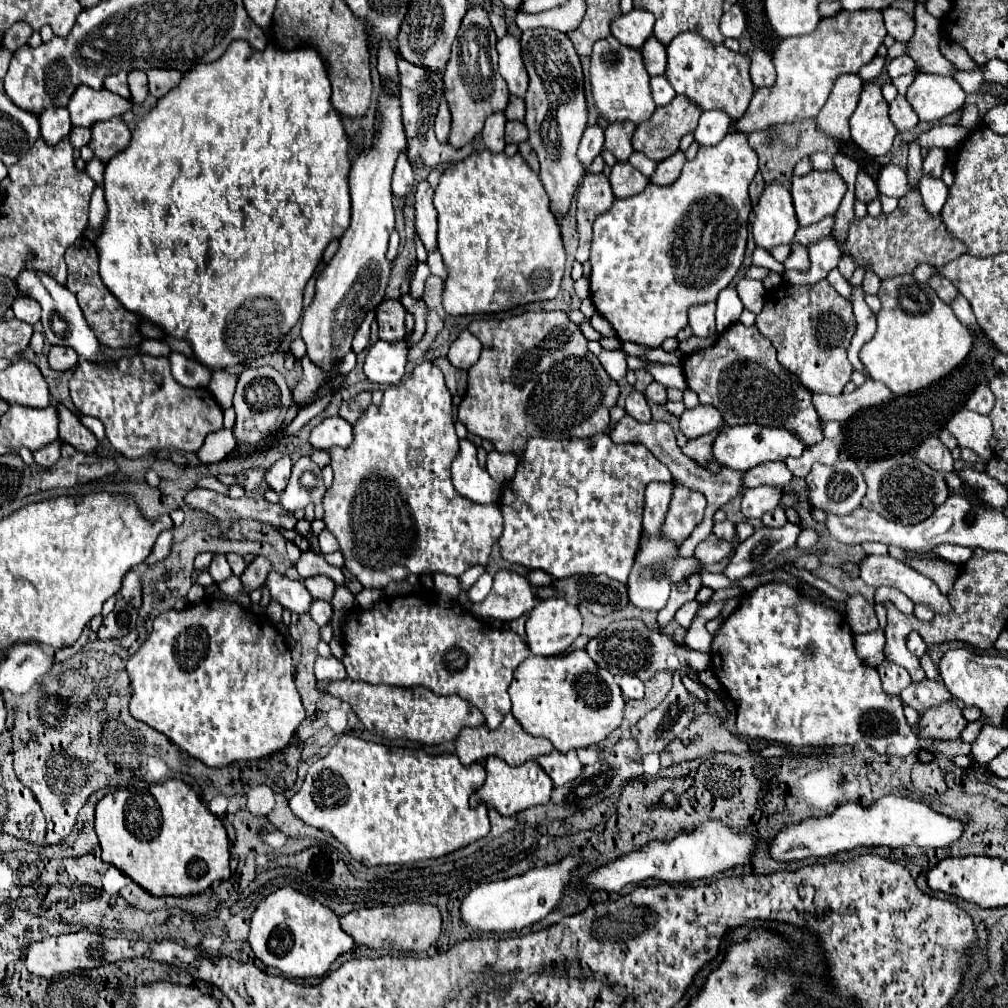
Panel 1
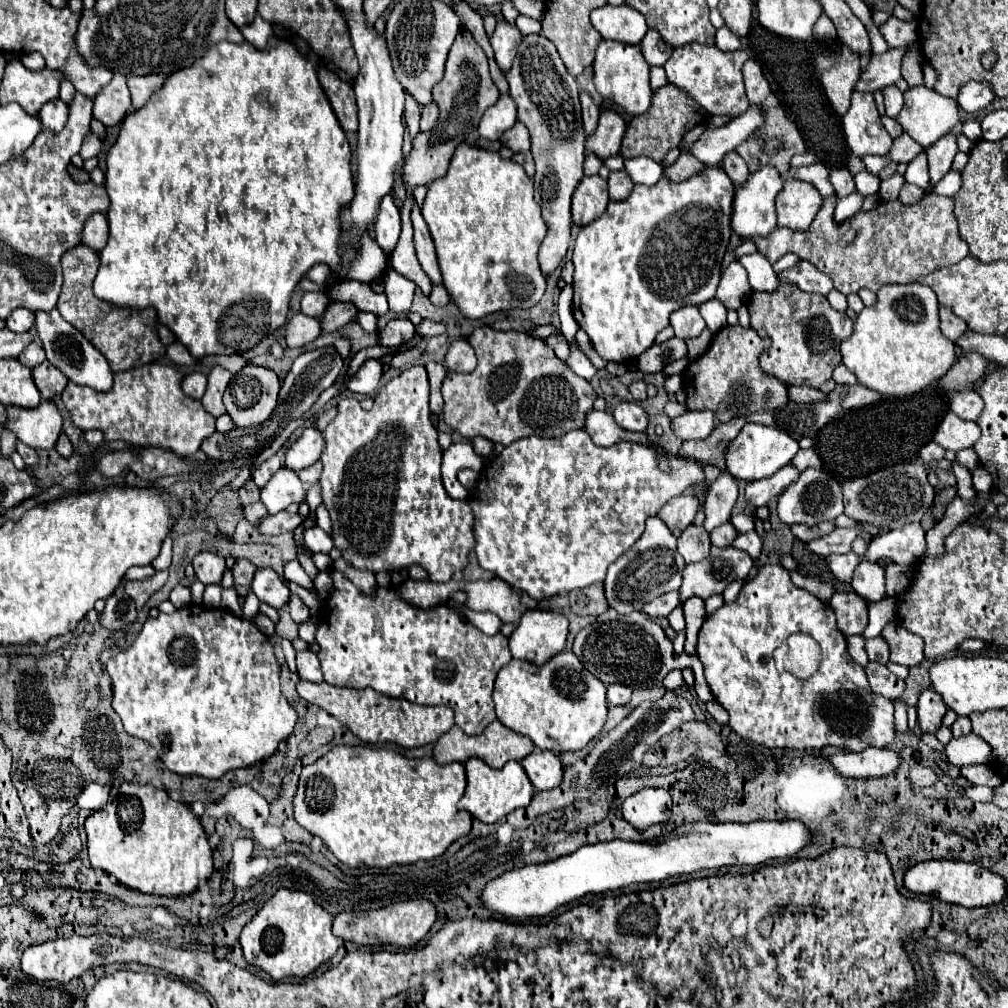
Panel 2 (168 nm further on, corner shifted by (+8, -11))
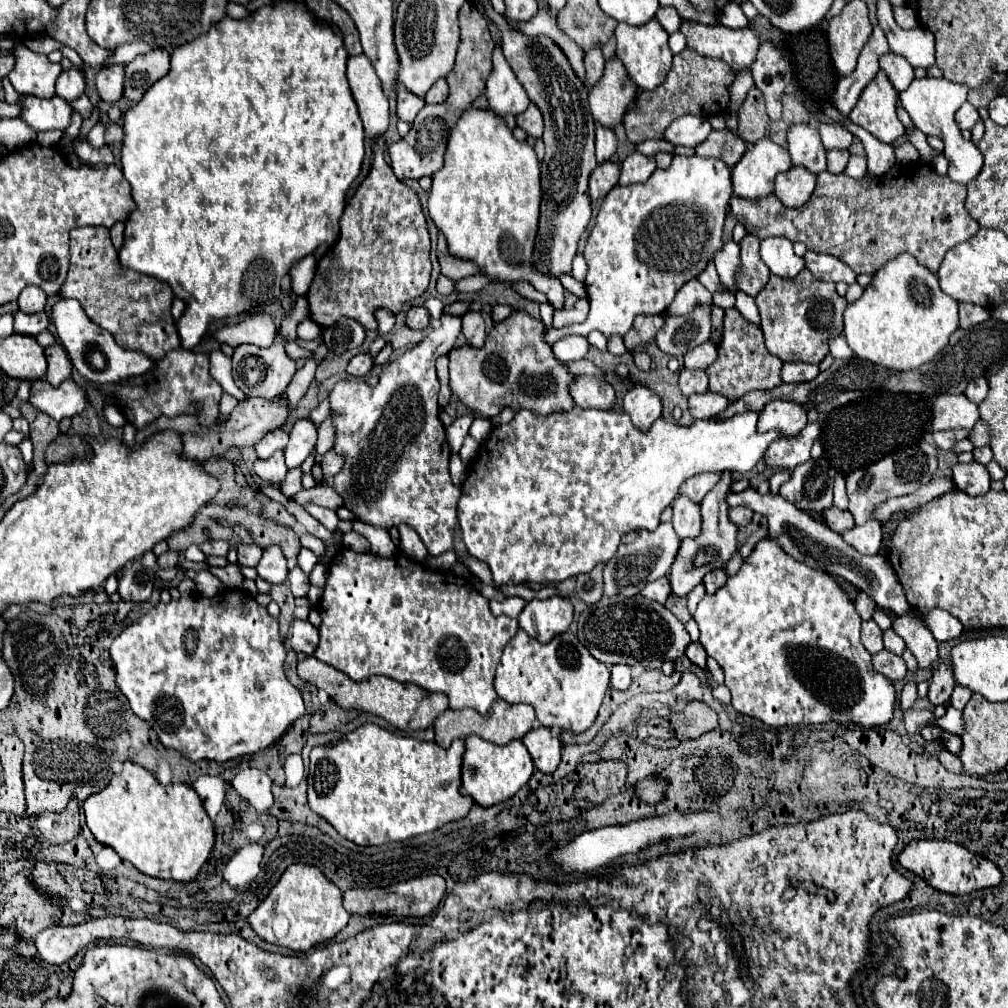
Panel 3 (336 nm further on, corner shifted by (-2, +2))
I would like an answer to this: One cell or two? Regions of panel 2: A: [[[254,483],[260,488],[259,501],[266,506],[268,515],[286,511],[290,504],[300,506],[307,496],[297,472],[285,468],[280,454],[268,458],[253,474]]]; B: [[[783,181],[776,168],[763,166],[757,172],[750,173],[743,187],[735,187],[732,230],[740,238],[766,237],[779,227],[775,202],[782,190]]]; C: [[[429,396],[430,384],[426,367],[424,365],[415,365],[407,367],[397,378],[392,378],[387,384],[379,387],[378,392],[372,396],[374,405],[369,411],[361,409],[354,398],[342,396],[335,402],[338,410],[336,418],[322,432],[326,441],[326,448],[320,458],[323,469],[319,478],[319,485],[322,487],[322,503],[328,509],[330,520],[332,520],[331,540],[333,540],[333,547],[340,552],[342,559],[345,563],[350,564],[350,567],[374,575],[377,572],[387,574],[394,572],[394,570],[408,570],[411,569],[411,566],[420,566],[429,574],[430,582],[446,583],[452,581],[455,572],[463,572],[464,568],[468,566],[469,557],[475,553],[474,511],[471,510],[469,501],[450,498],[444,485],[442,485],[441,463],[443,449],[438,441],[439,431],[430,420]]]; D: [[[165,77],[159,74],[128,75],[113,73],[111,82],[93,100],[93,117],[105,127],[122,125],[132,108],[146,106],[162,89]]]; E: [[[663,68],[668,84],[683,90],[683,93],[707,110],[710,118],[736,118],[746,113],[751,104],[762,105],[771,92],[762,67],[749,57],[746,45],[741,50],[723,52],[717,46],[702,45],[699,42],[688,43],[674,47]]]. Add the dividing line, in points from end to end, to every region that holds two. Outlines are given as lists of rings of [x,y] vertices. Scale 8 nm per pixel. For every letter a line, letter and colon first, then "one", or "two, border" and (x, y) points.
A: two, border (283, 465), (272, 477), (260, 489)
B: one
C: one
D: two, border (127, 77), (126, 85), (133, 107)
E: two, border (750, 58), (742, 65), (741, 71), (744, 93), (751, 103)

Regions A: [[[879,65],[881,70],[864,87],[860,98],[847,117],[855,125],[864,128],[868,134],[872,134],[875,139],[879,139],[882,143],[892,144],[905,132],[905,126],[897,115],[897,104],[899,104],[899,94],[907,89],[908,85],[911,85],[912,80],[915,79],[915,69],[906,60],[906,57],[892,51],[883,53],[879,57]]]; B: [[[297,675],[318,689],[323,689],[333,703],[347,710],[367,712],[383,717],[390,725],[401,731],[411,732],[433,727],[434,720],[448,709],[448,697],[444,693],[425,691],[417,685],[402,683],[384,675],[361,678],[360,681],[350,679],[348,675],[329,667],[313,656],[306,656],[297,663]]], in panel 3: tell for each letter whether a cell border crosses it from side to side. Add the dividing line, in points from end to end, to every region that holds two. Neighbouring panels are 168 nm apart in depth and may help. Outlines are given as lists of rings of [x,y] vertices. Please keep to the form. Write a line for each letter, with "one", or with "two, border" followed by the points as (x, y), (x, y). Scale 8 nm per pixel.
A: two, border (881, 70), (884, 71), (891, 85), (899, 93)
B: one

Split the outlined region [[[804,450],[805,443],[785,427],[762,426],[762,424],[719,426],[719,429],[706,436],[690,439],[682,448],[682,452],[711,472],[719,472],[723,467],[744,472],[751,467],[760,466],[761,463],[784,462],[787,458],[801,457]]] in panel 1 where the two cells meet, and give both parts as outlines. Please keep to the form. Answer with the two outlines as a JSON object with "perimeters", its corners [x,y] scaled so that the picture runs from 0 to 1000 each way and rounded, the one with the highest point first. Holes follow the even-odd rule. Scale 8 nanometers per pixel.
{"perimeters":[[[[756,421],[718,422],[707,439],[708,453],[715,462],[733,468],[742,467],[745,463],[754,462],[755,459],[778,458],[781,454],[795,453],[798,446],[799,439],[779,424],[756,423]]],[[[713,423],[713,426],[702,430],[700,433],[685,436],[681,441],[679,441],[679,444],[677,444],[677,448],[705,468],[713,468],[717,462],[715,462],[714,458],[708,453],[707,439],[710,438],[716,426],[717,423]]]]}

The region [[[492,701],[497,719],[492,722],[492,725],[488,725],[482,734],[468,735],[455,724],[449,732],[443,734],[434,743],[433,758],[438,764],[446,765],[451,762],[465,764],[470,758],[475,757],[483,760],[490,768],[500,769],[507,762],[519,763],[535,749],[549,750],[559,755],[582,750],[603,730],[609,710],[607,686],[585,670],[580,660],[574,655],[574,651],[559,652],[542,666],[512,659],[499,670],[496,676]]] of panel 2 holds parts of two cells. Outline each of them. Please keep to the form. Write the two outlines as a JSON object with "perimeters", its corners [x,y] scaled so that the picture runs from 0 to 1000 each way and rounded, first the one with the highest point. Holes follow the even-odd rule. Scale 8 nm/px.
{"perimeters":[[[[559,646],[538,661],[508,654],[495,665],[488,688],[493,714],[526,732],[532,743],[550,748],[577,744],[595,728],[604,704],[602,681],[580,665],[569,646]]],[[[492,713],[488,716],[488,719],[484,719],[484,722],[478,725],[478,728],[474,729],[464,729],[451,718],[445,726],[439,728],[431,737],[430,752],[435,758],[442,759],[447,756],[461,758],[466,752],[471,751],[479,754],[486,762],[496,763],[503,756],[512,755],[515,757],[522,750],[528,748],[531,743],[532,740],[530,736],[526,735],[526,732],[509,726]]]]}

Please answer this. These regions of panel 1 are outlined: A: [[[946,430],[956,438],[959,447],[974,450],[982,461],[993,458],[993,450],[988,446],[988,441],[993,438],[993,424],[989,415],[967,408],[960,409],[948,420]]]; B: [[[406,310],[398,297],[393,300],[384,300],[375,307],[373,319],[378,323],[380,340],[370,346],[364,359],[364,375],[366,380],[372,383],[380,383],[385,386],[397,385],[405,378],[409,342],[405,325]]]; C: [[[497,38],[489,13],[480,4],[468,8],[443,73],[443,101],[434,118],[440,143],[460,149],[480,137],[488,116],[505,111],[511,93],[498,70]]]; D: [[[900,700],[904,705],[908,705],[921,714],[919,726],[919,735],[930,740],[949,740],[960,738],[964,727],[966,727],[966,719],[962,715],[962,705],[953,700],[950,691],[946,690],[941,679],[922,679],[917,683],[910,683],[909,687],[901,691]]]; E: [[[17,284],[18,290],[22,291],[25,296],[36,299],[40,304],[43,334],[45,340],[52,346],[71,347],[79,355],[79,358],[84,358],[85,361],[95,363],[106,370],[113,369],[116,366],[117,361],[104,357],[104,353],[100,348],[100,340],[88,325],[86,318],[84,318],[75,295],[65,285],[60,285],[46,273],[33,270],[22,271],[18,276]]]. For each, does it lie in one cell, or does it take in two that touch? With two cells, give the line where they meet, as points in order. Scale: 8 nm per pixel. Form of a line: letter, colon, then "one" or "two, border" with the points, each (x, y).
A: one
B: two, border (407, 338), (403, 337), (393, 342), (380, 340)
C: two, border (444, 98), (450, 113), (450, 128), (446, 136), (447, 143)
D: two, border (952, 700), (947, 699), (927, 707), (920, 713)
E: one

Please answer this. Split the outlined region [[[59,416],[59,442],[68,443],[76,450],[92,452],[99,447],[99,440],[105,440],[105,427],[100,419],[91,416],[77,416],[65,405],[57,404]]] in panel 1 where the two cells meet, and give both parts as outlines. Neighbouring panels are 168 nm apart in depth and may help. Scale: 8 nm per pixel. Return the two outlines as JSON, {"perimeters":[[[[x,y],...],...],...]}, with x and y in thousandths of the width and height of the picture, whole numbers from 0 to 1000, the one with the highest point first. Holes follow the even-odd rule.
{"perimeters":[[[[57,401],[59,413],[59,438],[67,439],[75,446],[91,448],[98,443],[98,437],[79,419],[78,413],[69,409],[64,402]]],[[[78,413],[81,422],[84,422],[88,428],[91,428],[92,432],[97,435],[97,437],[104,437],[104,424],[99,416],[90,413]]]]}

